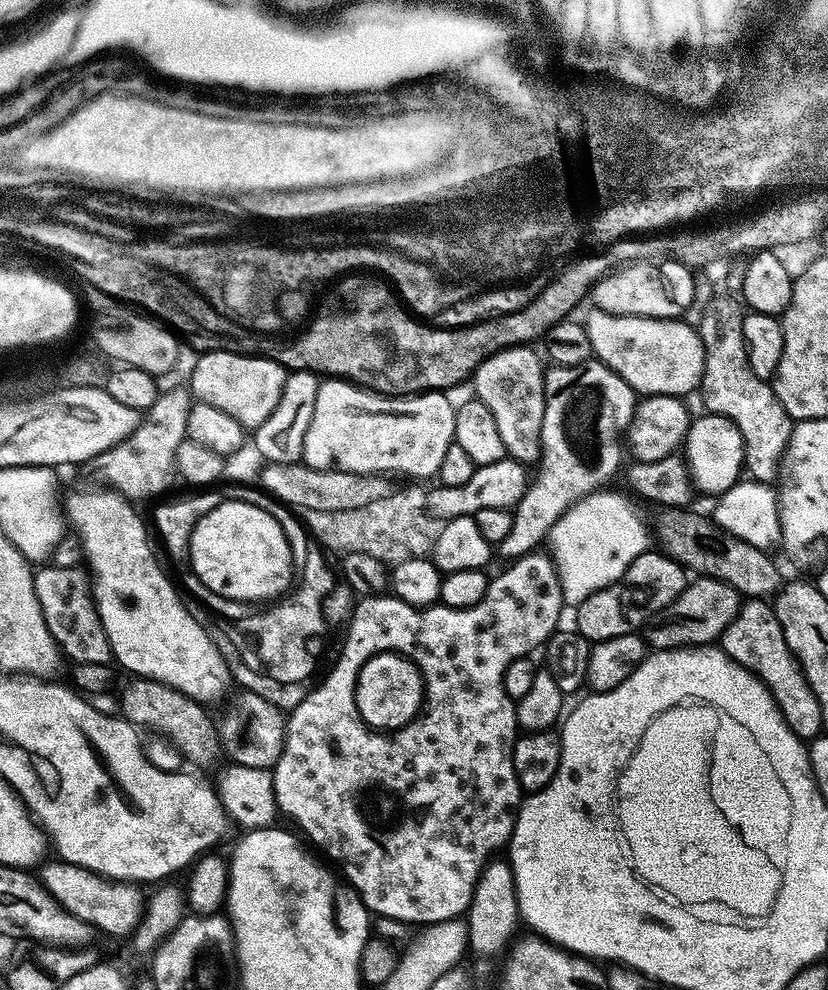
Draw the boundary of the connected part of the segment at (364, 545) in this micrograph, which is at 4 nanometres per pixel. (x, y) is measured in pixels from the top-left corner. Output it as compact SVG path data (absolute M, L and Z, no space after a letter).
M396 491L354 510L320 511L305 508L302 519L304 527L315 541L317 538L316 542L325 551L332 550L345 555L367 553L389 566L427 557L445 525L445 521L434 519L425 511L412 512L411 498Z

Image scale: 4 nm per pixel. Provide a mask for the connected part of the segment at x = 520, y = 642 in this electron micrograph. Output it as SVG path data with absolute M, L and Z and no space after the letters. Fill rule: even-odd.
M529 554L523 557L524 568L510 568L501 576L493 575L482 602L469 608L443 606L421 609L411 606L380 608L381 597L365 595L365 600L352 612L352 621L348 624L348 637L344 640L344 649L341 650L336 665L329 670L328 677L293 710L292 716L290 712L287 717L288 733L284 739L284 752L278 758L275 768L271 769L276 807L281 813L286 812L333 860L331 863L339 869L343 879L355 888L369 913L376 915L377 912L388 920L405 920L408 924L418 924L416 926L463 917L468 911L476 883L485 865L499 853L496 851L500 847L501 851L511 841L512 828L516 825L516 814L522 803L522 789L512 765L512 748L518 739L516 704L504 689L504 671L506 666L510 666L510 662L525 659L536 647L539 649L548 643L553 633L557 631L556 623L560 620L560 611L565 611L566 608L564 595L560 593L560 580L556 577L555 565L547 555L536 555ZM378 656L412 660L417 674L420 675L413 677L412 683L418 690L422 689L422 702L417 703L416 713L410 714L405 724L399 720L396 726L382 726L382 724L372 724L372 718L362 716L360 709L362 696L361 693L356 693L356 683L360 680L360 671L363 668L365 671L371 665L372 658Z

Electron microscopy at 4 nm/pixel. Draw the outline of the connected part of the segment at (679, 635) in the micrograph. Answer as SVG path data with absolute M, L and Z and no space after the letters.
M696 576L664 608L653 611L642 628L645 645L652 650L686 648L689 646L708 646L719 641L720 636L734 622L742 597L739 592L721 580L709 576Z

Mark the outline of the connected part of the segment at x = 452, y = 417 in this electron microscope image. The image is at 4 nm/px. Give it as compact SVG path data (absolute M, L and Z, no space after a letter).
M328 378L323 381L318 390L318 398L314 402L314 418L310 418L310 430L306 430L306 442L304 443L303 463L310 468L316 468L318 471L330 469L330 462L338 462L342 466L342 471L354 472L356 474L389 474L388 472L412 472L416 476L435 477L442 466L442 460L446 455L447 448L454 443L456 438L456 408L447 400L445 393L440 390L429 390L413 395L411 398L401 398L399 396L390 396L381 394L375 390L369 390L363 386L357 386L349 381L339 378Z

